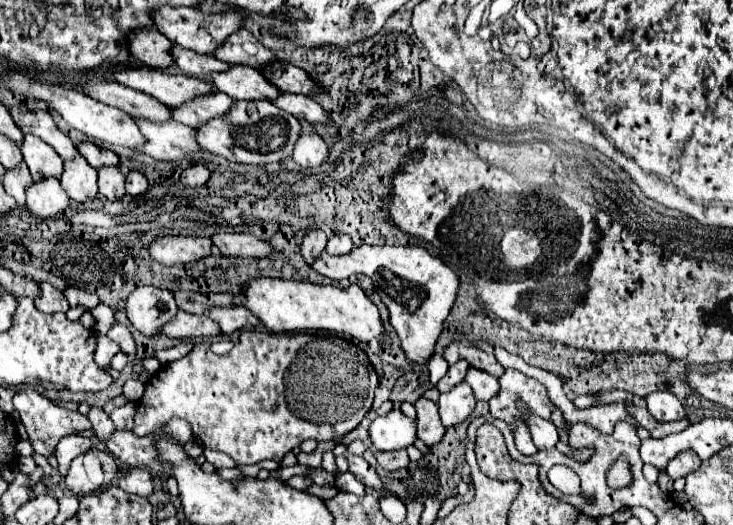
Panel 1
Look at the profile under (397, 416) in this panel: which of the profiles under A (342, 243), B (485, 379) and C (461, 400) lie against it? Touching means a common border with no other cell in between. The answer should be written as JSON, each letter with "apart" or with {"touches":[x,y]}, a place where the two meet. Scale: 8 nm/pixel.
{"A":"apart","B":"apart","C":"apart"}

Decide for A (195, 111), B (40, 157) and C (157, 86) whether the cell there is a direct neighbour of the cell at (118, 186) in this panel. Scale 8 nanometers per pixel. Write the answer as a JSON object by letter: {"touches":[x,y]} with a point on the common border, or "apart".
{"A":"apart","B":"apart","C":"apart"}

